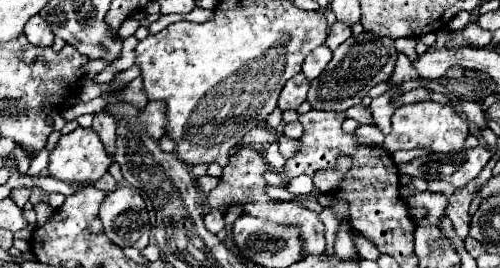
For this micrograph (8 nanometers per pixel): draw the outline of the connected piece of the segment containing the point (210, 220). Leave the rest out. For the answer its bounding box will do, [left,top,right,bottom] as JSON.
[205,210,225,234]

